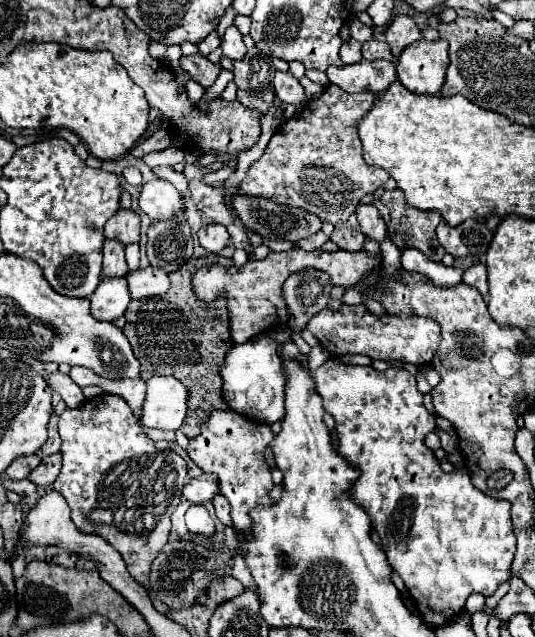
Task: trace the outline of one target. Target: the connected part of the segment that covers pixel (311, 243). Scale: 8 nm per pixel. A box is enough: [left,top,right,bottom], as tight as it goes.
[296,231,328,251]

